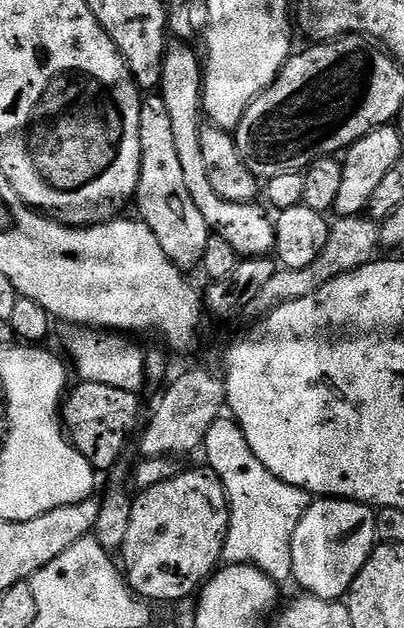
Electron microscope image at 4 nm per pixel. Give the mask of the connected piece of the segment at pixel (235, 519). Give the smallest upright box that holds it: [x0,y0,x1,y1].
[203,418,310,582]

